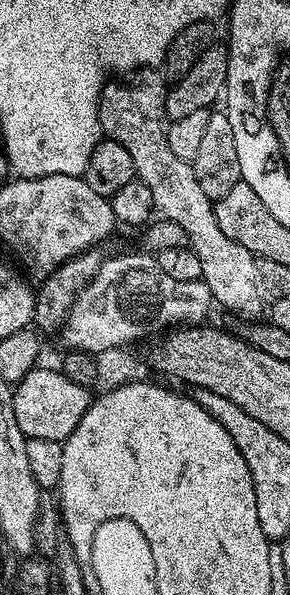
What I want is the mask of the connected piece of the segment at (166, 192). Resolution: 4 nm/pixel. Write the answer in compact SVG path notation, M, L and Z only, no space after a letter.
M110 89L104 96L99 110L99 126L102 135L109 140L121 142L133 158L136 177L145 182L149 194L153 194L155 211L164 220L177 222L185 230L188 245L201 258L203 280L211 291L211 299L216 305L240 312L243 316L264 315L265 301L261 290L261 273L257 270L257 258L245 246L233 242L221 234L217 226L214 203L201 190L195 169L173 150L169 150L167 139L159 133L158 118L163 101L162 89Z

